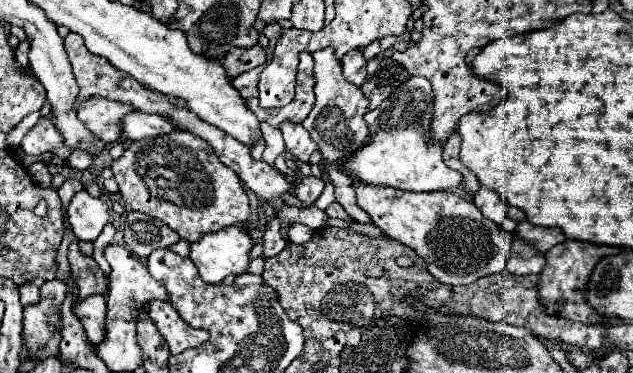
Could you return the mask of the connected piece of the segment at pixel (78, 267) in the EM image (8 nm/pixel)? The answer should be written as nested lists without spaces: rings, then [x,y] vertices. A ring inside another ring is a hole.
[[[71,242],[69,246],[69,266],[73,272],[73,278],[79,286],[79,300],[85,300],[87,296],[93,294],[107,294],[107,278],[101,272],[101,268],[97,266],[95,260],[91,260],[89,256],[83,256],[77,248],[77,242]]]

